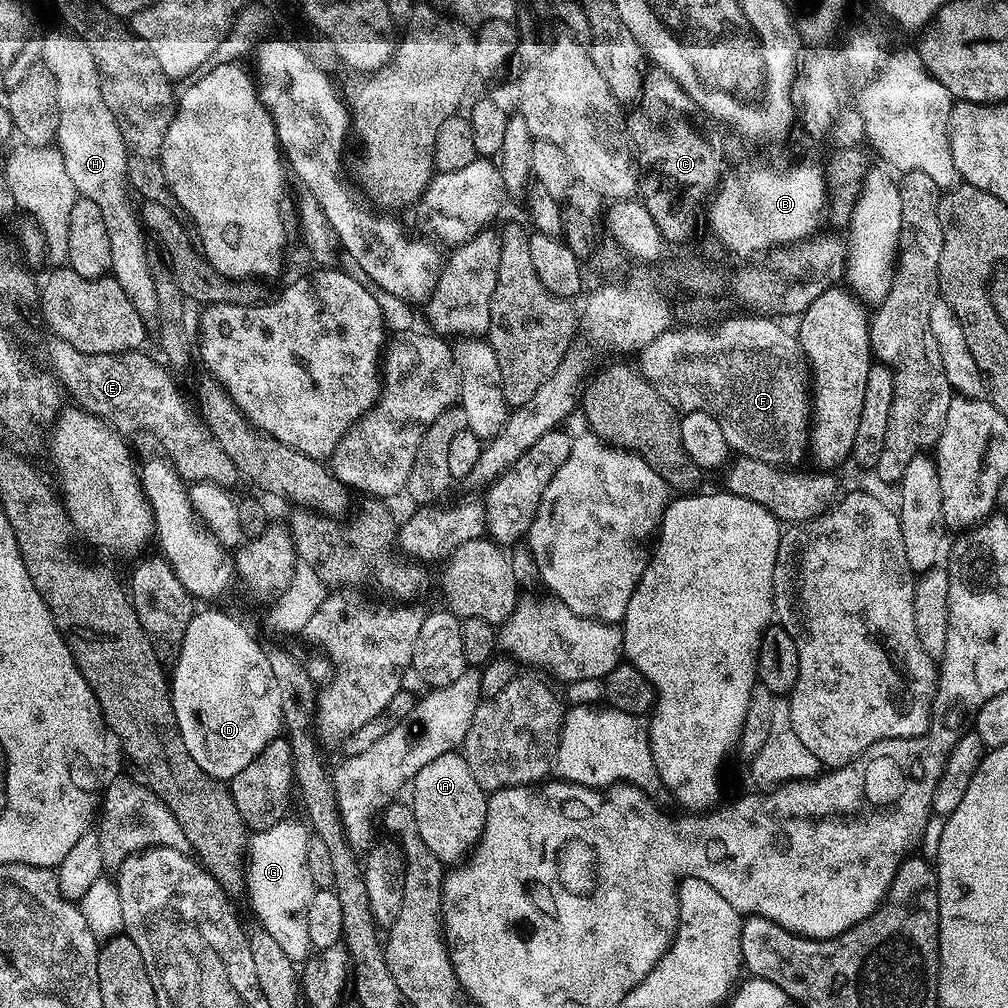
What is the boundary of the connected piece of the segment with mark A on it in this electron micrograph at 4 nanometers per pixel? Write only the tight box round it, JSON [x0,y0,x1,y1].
[410,752,488,866]

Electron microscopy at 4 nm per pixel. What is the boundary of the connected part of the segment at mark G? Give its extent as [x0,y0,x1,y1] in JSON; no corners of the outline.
[245,820,315,962]

